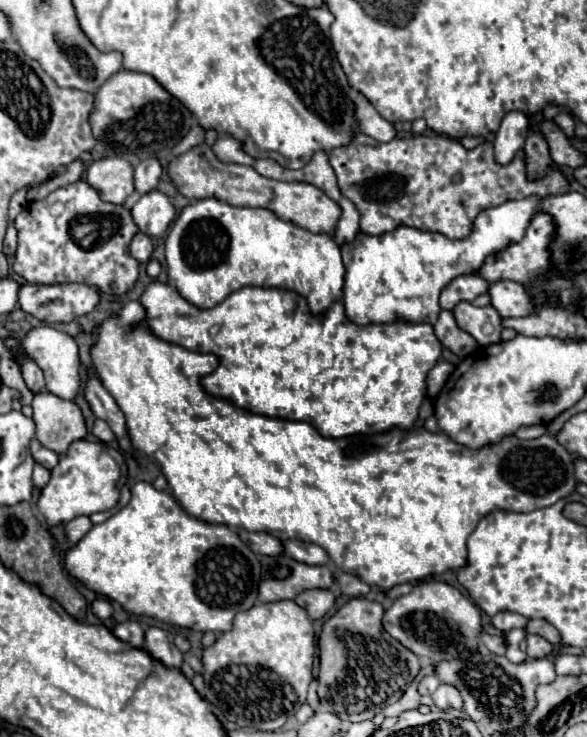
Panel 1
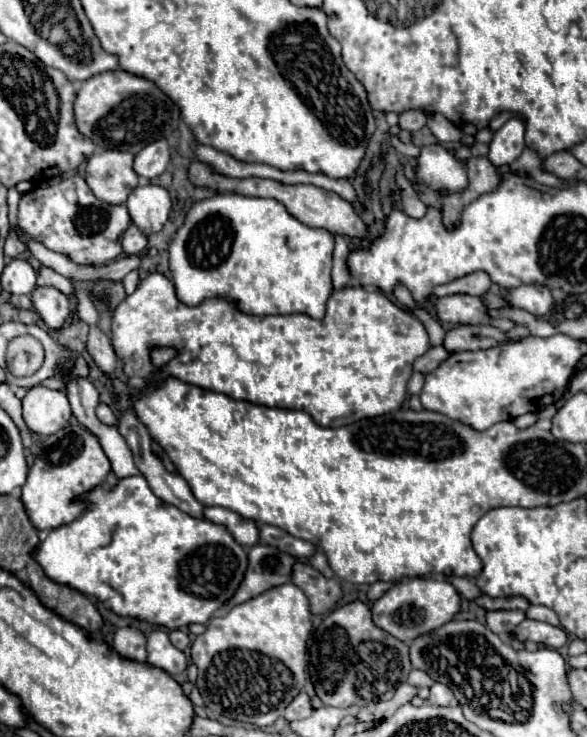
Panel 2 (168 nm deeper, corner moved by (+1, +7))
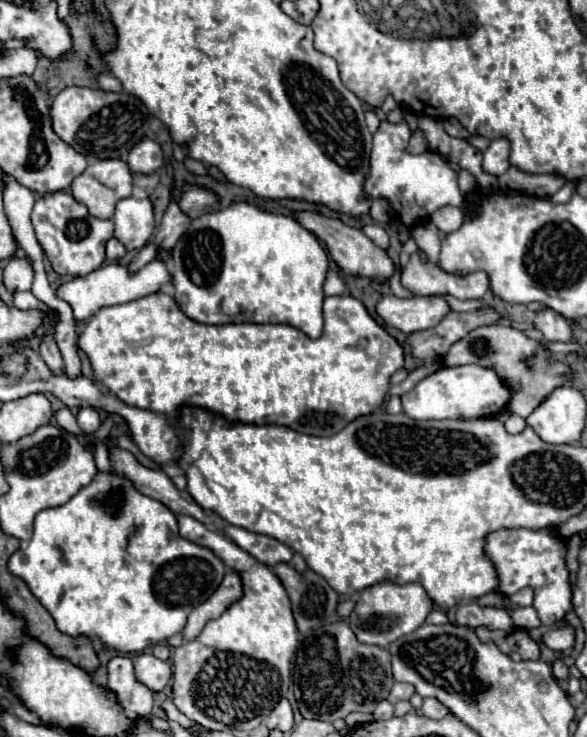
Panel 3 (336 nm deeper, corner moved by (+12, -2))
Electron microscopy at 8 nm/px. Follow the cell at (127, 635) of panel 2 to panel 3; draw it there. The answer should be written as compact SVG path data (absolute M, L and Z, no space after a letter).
M114 656L108 662L108 688L116 692L118 702L132 716L148 716L152 710L152 692L138 682L134 664L128 656Z

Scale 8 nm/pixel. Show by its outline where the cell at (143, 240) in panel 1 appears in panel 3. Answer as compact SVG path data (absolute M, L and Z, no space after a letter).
M110 238L106 244L106 260L108 262L118 262L126 256L126 248L118 238Z

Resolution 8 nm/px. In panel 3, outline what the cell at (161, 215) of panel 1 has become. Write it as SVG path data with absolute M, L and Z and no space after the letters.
M124 198L116 204L114 236L124 242L126 250L140 250L152 236L154 212L150 198Z

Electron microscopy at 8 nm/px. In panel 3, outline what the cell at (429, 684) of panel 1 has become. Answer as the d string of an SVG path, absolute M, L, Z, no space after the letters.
M396 682L396 684L392 686L392 690L390 690L388 700L390 700L392 704L396 704L398 700L408 700L412 694L414 694L414 686L412 686L412 684L406 684L406 682Z

